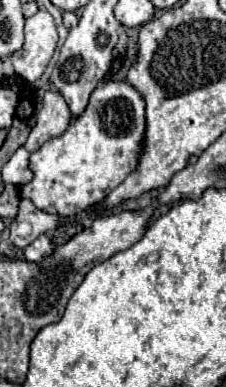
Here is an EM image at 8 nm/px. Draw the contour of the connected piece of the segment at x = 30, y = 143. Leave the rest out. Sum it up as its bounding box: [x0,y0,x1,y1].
[24,91,70,153]

